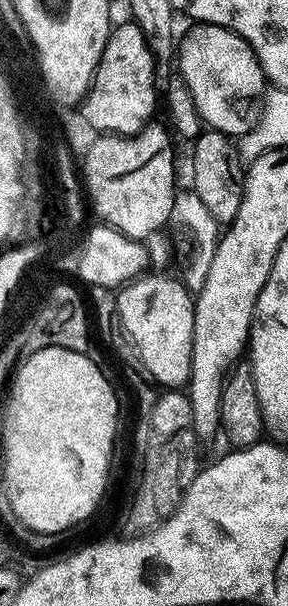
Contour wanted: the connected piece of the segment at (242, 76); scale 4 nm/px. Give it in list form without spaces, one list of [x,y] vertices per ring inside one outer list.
[[[213,23],[192,25],[188,36],[181,38],[178,43],[179,74],[183,76],[190,93],[193,95],[194,105],[201,119],[211,130],[221,131],[229,137],[243,137],[248,135],[258,125],[264,112],[264,97],[266,94],[266,76],[254,49],[238,33],[230,29],[216,27]]]

